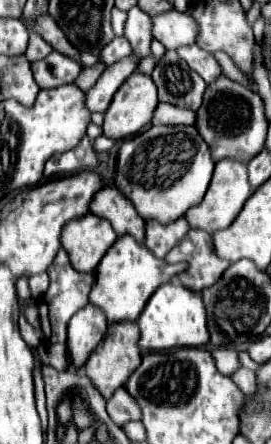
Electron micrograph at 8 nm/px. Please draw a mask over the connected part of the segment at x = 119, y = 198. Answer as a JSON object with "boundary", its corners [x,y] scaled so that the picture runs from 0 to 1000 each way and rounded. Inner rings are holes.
{"boundary":[[[380,421],[380,426],[343,444],[328,475],[351,480],[351,484],[365,484],[365,489],[380,489],[380,493],[395,493],[395,498],[424,511],[424,525],[432,525],[439,534],[446,534],[446,529],[483,529],[483,534],[498,534],[506,547],[528,547],[528,538],[535,538],[535,493],[498,475],[491,457],[483,457],[439,426],[424,426],[424,421]]]}

